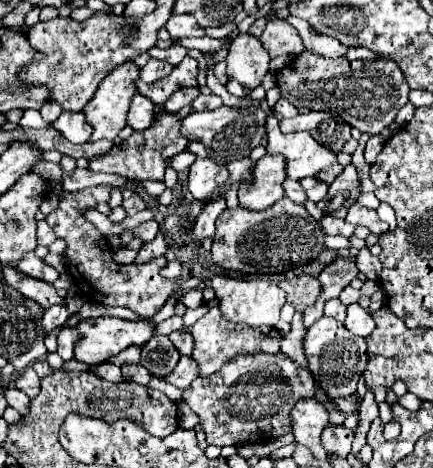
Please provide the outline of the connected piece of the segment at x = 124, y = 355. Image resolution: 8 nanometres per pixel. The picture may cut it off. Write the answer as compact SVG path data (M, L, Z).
M130 346L120 352L116 357L112 357L105 361L122 367L125 364L137 364L140 362L142 346Z

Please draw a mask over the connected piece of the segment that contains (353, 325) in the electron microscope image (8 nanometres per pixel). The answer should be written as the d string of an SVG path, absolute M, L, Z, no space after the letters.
M358 303L348 305L348 315L346 315L344 325L348 327L348 331L352 331L358 337L368 337L376 327L372 315L366 309L362 309Z

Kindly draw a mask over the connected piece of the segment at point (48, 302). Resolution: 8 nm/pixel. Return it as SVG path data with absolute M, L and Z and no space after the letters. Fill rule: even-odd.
M4 267L4 279L10 287L14 287L20 295L24 295L30 301L36 301L42 309L50 309L52 305L62 305L64 299L58 297L54 285L20 275L14 267Z

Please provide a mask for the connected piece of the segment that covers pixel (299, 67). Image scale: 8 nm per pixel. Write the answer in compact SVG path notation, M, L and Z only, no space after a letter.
M302 51L294 61L290 61L284 69L276 73L276 87L280 89L282 97L288 99L296 107L308 107L314 111L328 111L328 113L334 111L338 117L350 123L350 127L356 127L360 131L374 133L374 135L378 135L384 127L388 127L396 119L398 111L408 103L408 93L410 93L410 87L402 71L396 69L396 63L392 61L384 61L384 59L348 61L346 57L326 59L310 51Z

